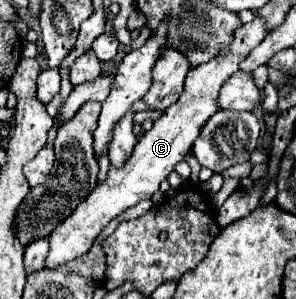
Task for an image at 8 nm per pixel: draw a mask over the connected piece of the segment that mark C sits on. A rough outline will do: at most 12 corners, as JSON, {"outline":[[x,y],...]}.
{"outline":[[256,16],[188,72],[178,102],[52,232],[46,268],[86,254],[150,198],[218,112],[222,84],[266,36]]}

